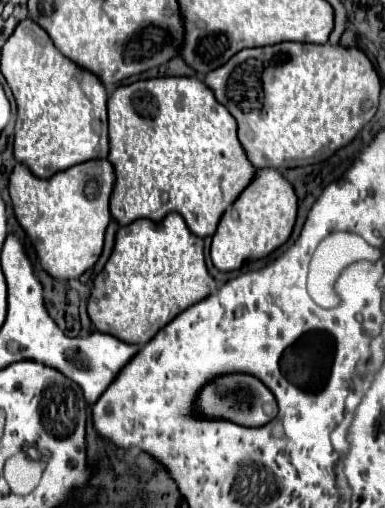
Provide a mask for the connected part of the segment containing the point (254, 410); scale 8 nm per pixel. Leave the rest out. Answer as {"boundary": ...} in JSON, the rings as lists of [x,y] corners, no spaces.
{"boundary":[[[228,373],[214,377],[200,389],[194,401],[194,413],[204,419],[224,419],[244,427],[262,427],[276,417],[278,403],[272,391],[258,377],[248,373]]]}

